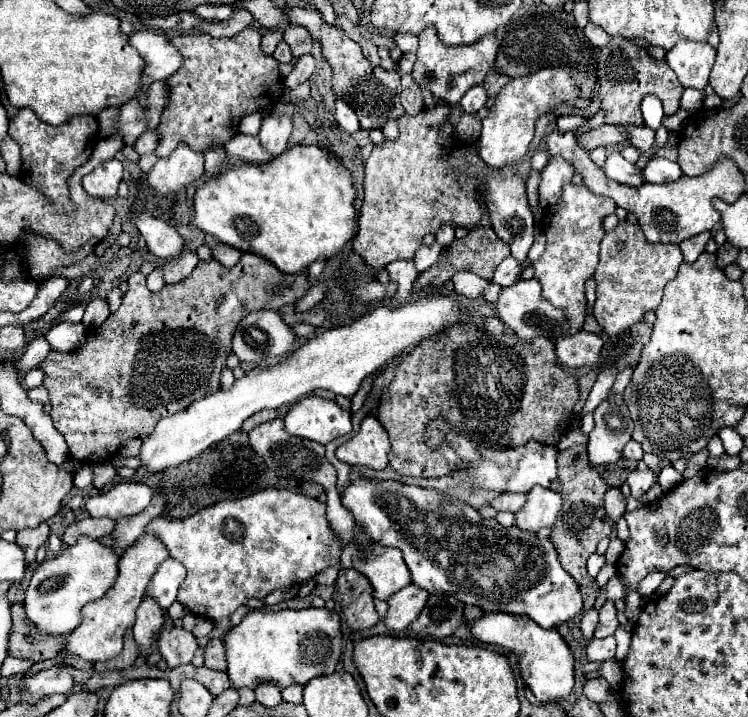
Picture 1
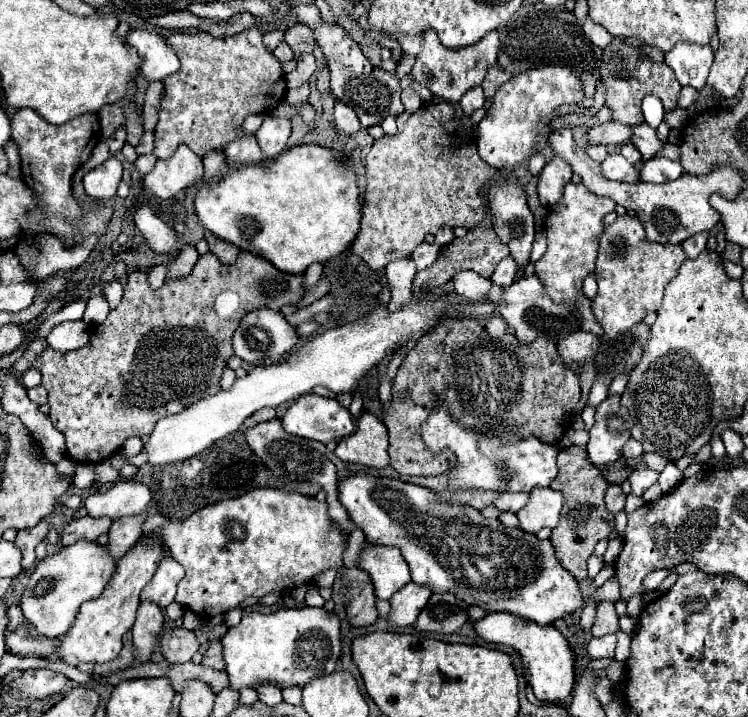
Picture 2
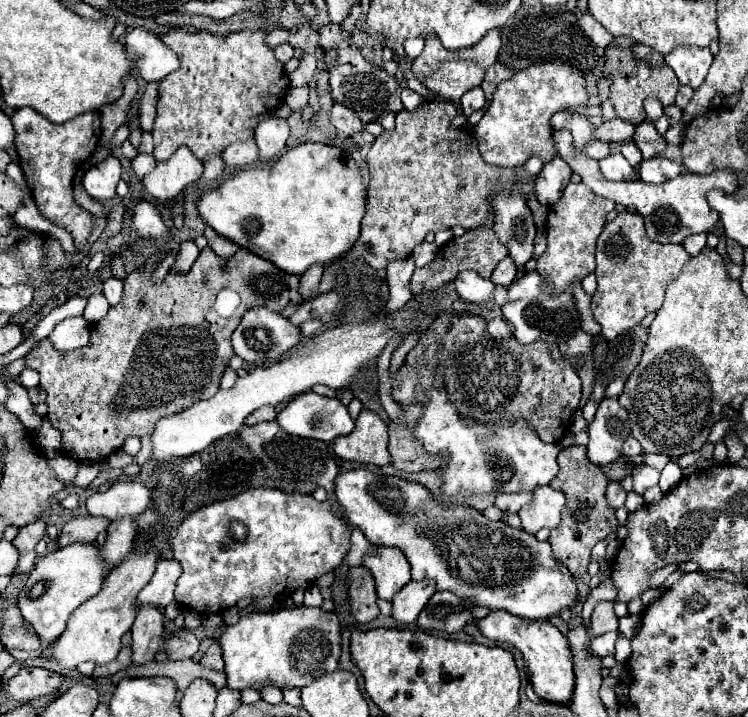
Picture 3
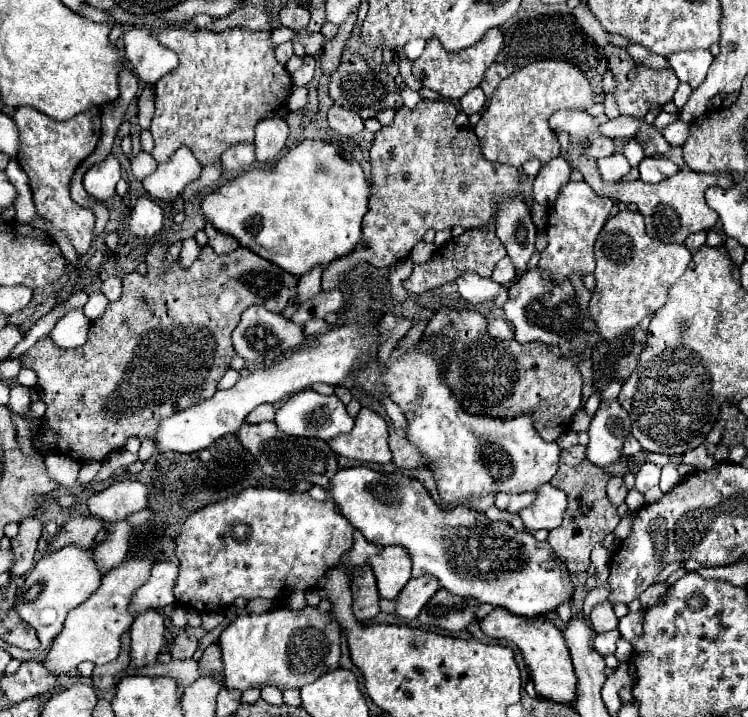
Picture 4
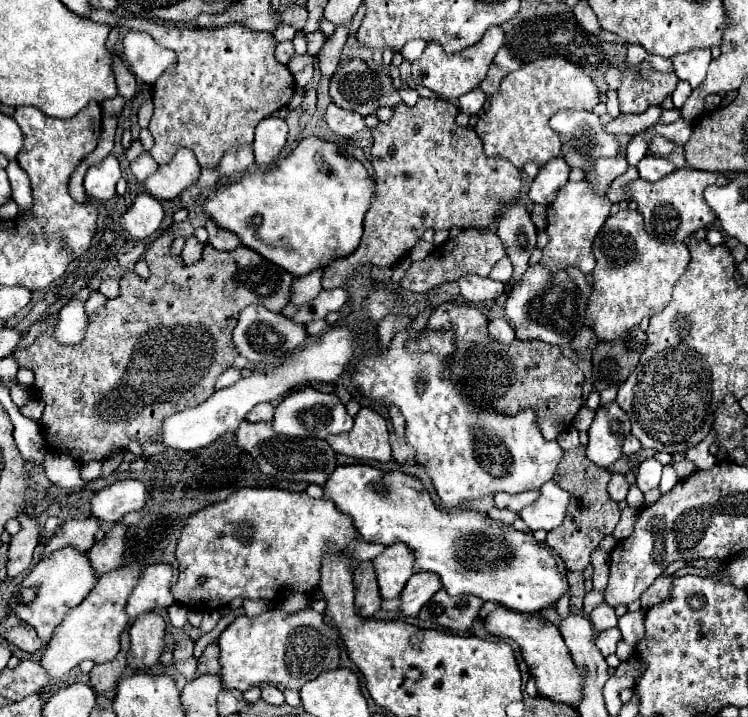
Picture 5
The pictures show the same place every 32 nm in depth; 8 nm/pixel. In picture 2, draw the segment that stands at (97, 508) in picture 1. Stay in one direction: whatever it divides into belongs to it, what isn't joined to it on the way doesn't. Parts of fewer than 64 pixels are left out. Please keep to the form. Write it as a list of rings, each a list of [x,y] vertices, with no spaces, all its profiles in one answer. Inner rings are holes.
[[[132,480],[116,482],[108,492],[96,492],[86,498],[86,510],[90,516],[106,516],[118,520],[122,516],[132,516],[144,512],[152,500],[148,486]]]

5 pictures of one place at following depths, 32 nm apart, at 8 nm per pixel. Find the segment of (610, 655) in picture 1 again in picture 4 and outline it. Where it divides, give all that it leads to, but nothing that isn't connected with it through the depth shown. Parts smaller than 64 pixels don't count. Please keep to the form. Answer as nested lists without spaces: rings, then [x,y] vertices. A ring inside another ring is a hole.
[[[618,630],[596,634],[596,638],[593,639],[593,648],[604,657],[614,654],[616,652],[616,640],[618,638],[620,638],[620,632]]]

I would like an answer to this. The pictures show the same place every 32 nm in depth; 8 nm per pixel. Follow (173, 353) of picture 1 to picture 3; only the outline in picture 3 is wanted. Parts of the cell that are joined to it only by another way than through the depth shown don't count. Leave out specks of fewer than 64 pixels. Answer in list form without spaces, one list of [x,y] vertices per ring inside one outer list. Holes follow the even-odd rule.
[[[204,248],[204,250],[200,252],[198,260],[192,264],[190,272],[182,274],[182,272],[170,270],[170,272],[164,276],[164,280],[162,280],[160,284],[156,284],[154,278],[152,278],[152,274],[154,274],[154,270],[158,268],[158,264],[160,264],[160,252],[156,252],[156,254],[146,262],[146,268],[144,268],[144,270],[134,270],[134,272],[130,272],[130,274],[124,278],[124,294],[122,294],[122,300],[120,300],[116,306],[110,306],[108,314],[106,314],[100,322],[96,322],[96,324],[92,326],[92,330],[90,330],[90,342],[88,342],[84,348],[76,348],[76,350],[66,350],[66,352],[62,352],[62,350],[56,350],[48,338],[44,338],[44,340],[40,340],[40,342],[36,344],[36,348],[32,348],[32,350],[26,354],[26,358],[24,358],[26,366],[32,368],[32,370],[36,370],[36,372],[40,374],[40,386],[46,390],[46,404],[48,404],[48,414],[46,414],[46,416],[48,416],[50,424],[52,424],[56,430],[60,430],[60,434],[62,434],[62,452],[64,452],[66,456],[78,460],[78,462],[100,462],[100,460],[108,458],[112,452],[120,450],[120,448],[124,446],[124,440],[126,440],[128,436],[138,436],[138,438],[142,438],[142,436],[152,436],[154,426],[156,426],[156,422],[158,422],[160,418],[178,414],[178,412],[182,412],[184,408],[190,408],[194,402],[206,400],[208,396],[212,396],[214,392],[218,392],[220,378],[222,378],[222,374],[224,374],[224,370],[226,370],[230,358],[234,356],[230,336],[232,336],[232,332],[236,330],[236,326],[238,326],[242,314],[244,314],[248,308],[252,308],[252,306],[266,306],[268,310],[280,312],[280,310],[282,310],[284,306],[288,306],[288,304],[300,304],[300,292],[298,292],[300,276],[294,276],[294,274],[288,274],[288,272],[276,268],[272,262],[268,262],[268,260],[264,260],[264,258],[260,258],[260,256],[252,254],[252,252],[248,252],[248,250],[244,250],[244,248],[240,248],[240,250],[236,252],[236,256],[230,256],[228,260],[216,256],[210,248]]]

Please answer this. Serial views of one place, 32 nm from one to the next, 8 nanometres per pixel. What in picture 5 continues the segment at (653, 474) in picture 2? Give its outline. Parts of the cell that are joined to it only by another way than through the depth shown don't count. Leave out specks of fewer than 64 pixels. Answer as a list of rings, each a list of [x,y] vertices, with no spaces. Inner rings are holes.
[[[650,458],[650,460],[644,460],[638,468],[638,476],[636,476],[636,486],[642,490],[642,492],[648,492],[652,488],[658,488],[660,484],[660,476],[662,476],[662,464],[656,460],[656,458]]]

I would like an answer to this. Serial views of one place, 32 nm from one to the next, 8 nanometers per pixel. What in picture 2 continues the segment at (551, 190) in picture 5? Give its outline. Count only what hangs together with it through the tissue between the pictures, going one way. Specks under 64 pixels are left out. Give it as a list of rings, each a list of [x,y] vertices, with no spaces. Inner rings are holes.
[[[554,156],[550,162],[546,162],[546,166],[538,176],[538,186],[536,186],[540,204],[554,206],[562,198],[564,184],[568,184],[570,178],[572,178],[572,168],[562,158]]]

